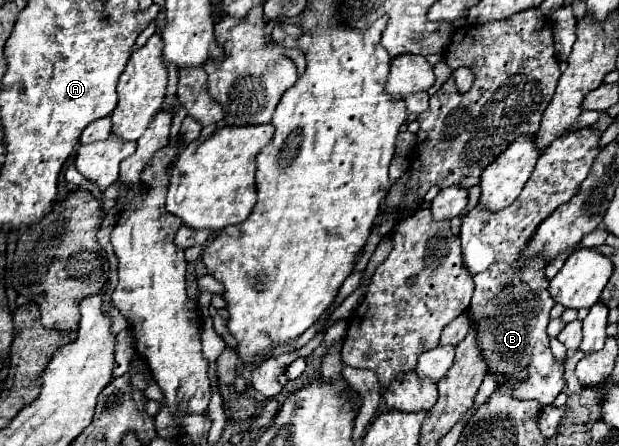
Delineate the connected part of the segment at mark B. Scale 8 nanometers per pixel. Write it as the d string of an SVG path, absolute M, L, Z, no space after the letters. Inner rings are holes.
M581 129L557 139L549 149L543 151L521 195L509 207L497 213L475 207L461 225L459 239L463 247L463 265L469 269L475 281L471 311L479 327L479 347L483 349L489 371L523 381L513 389L513 397L517 399L537 399L541 405L549 405L563 389L565 369L563 363L553 357L545 331L549 311L555 305L547 291L549 281L545 279L545 263L529 261L521 269L517 259L537 225L559 205L569 201L573 193L577 193L593 159L599 153L599 137L601 133ZM505 285L511 285L509 293L503 291Z

